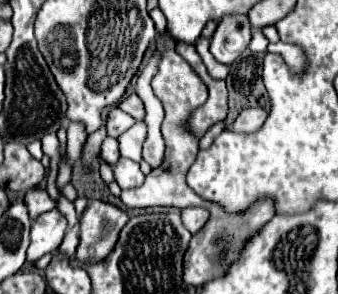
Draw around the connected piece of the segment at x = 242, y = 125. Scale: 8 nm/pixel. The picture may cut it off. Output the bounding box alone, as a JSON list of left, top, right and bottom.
[232,108,266,134]

